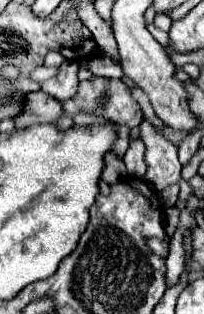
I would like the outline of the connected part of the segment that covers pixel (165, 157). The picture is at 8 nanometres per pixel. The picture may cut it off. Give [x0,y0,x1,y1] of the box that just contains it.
[139,119,183,191]

